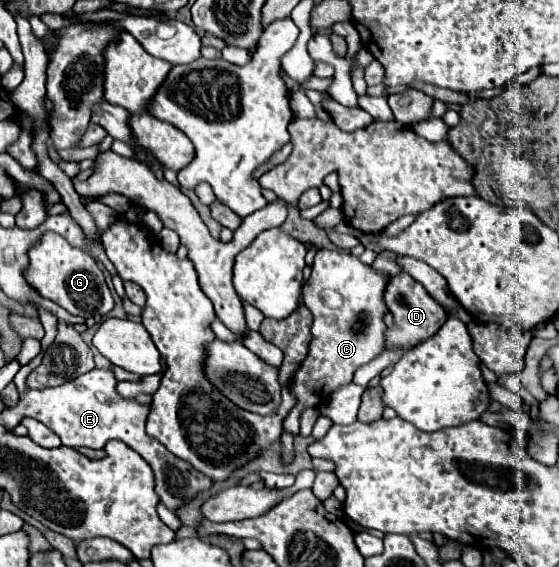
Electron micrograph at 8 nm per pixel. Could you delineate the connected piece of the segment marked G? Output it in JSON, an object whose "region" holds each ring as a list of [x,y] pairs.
{"region":[[[47,233],[31,251],[29,251],[29,269],[25,271],[25,277],[29,285],[39,289],[39,293],[55,303],[59,303],[63,309],[67,309],[73,315],[91,317],[91,315],[107,315],[115,301],[111,297],[111,291],[105,283],[105,277],[101,269],[97,267],[95,259],[81,249],[71,247],[61,235]]]}

